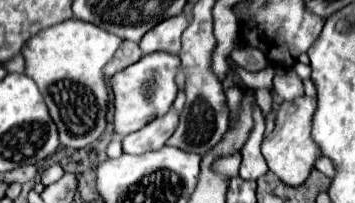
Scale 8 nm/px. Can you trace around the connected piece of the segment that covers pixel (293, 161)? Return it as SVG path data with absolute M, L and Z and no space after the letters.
M300 96L290 102L282 102L276 112L276 126L274 130L264 136L262 142L262 156L266 158L268 168L288 186L302 184L310 170L314 168L314 160L320 156L320 148L310 138L310 120L314 114L314 98Z

